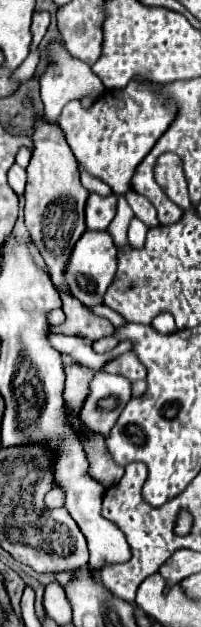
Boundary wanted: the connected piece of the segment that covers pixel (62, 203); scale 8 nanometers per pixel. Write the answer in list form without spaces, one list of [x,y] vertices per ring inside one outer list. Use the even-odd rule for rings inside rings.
[[[36,113],[34,123],[32,123],[32,143],[34,143],[32,159],[30,159],[30,165],[26,167],[28,183],[26,183],[26,191],[24,191],[24,199],[26,199],[24,221],[26,221],[32,241],[36,243],[40,255],[44,257],[44,263],[48,265],[52,281],[64,301],[62,309],[66,313],[66,323],[52,327],[52,331],[78,333],[80,325],[94,325],[94,319],[104,319],[104,317],[92,315],[90,311],[86,311],[86,307],[76,297],[70,297],[70,289],[64,283],[62,271],[64,271],[64,265],[68,261],[68,255],[70,255],[74,243],[56,243],[56,235],[58,237],[72,235],[74,241],[80,239],[80,235],[86,229],[84,227],[84,205],[86,205],[86,199],[90,193],[80,183],[78,161],[58,123],[48,123],[48,121],[44,121],[42,113]],[[52,237],[54,237],[54,241],[52,241]]]

